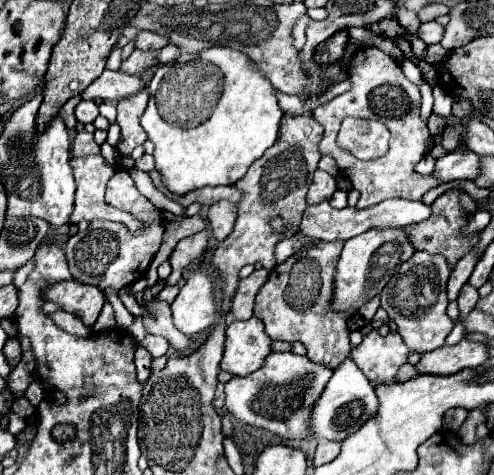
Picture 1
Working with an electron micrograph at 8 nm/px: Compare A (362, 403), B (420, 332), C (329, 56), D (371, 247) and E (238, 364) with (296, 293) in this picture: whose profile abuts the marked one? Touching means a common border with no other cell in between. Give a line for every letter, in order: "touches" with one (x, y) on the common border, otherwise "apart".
A: touches (342, 360)
B: apart
C: apart
D: touches (334, 284)
E: touches (263, 326)

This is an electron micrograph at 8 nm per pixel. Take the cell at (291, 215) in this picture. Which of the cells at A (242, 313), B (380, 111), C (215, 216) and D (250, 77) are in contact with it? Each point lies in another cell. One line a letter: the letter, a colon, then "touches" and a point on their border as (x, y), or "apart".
A: touches (233, 295)
B: touches (322, 131)
C: touches (234, 224)
D: touches (263, 151)

